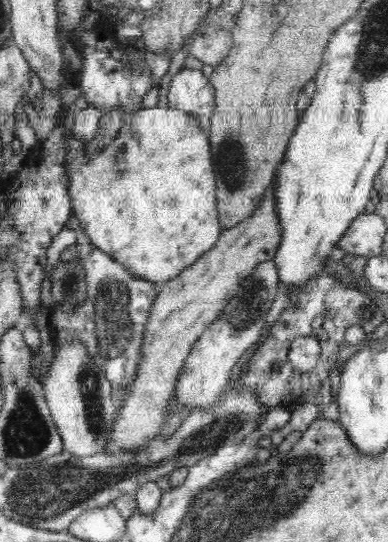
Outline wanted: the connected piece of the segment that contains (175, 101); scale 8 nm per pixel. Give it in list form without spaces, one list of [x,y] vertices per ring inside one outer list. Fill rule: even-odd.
[[[182,68],[169,83],[167,103],[171,108],[198,115],[199,127],[210,131],[215,89],[199,69]]]

